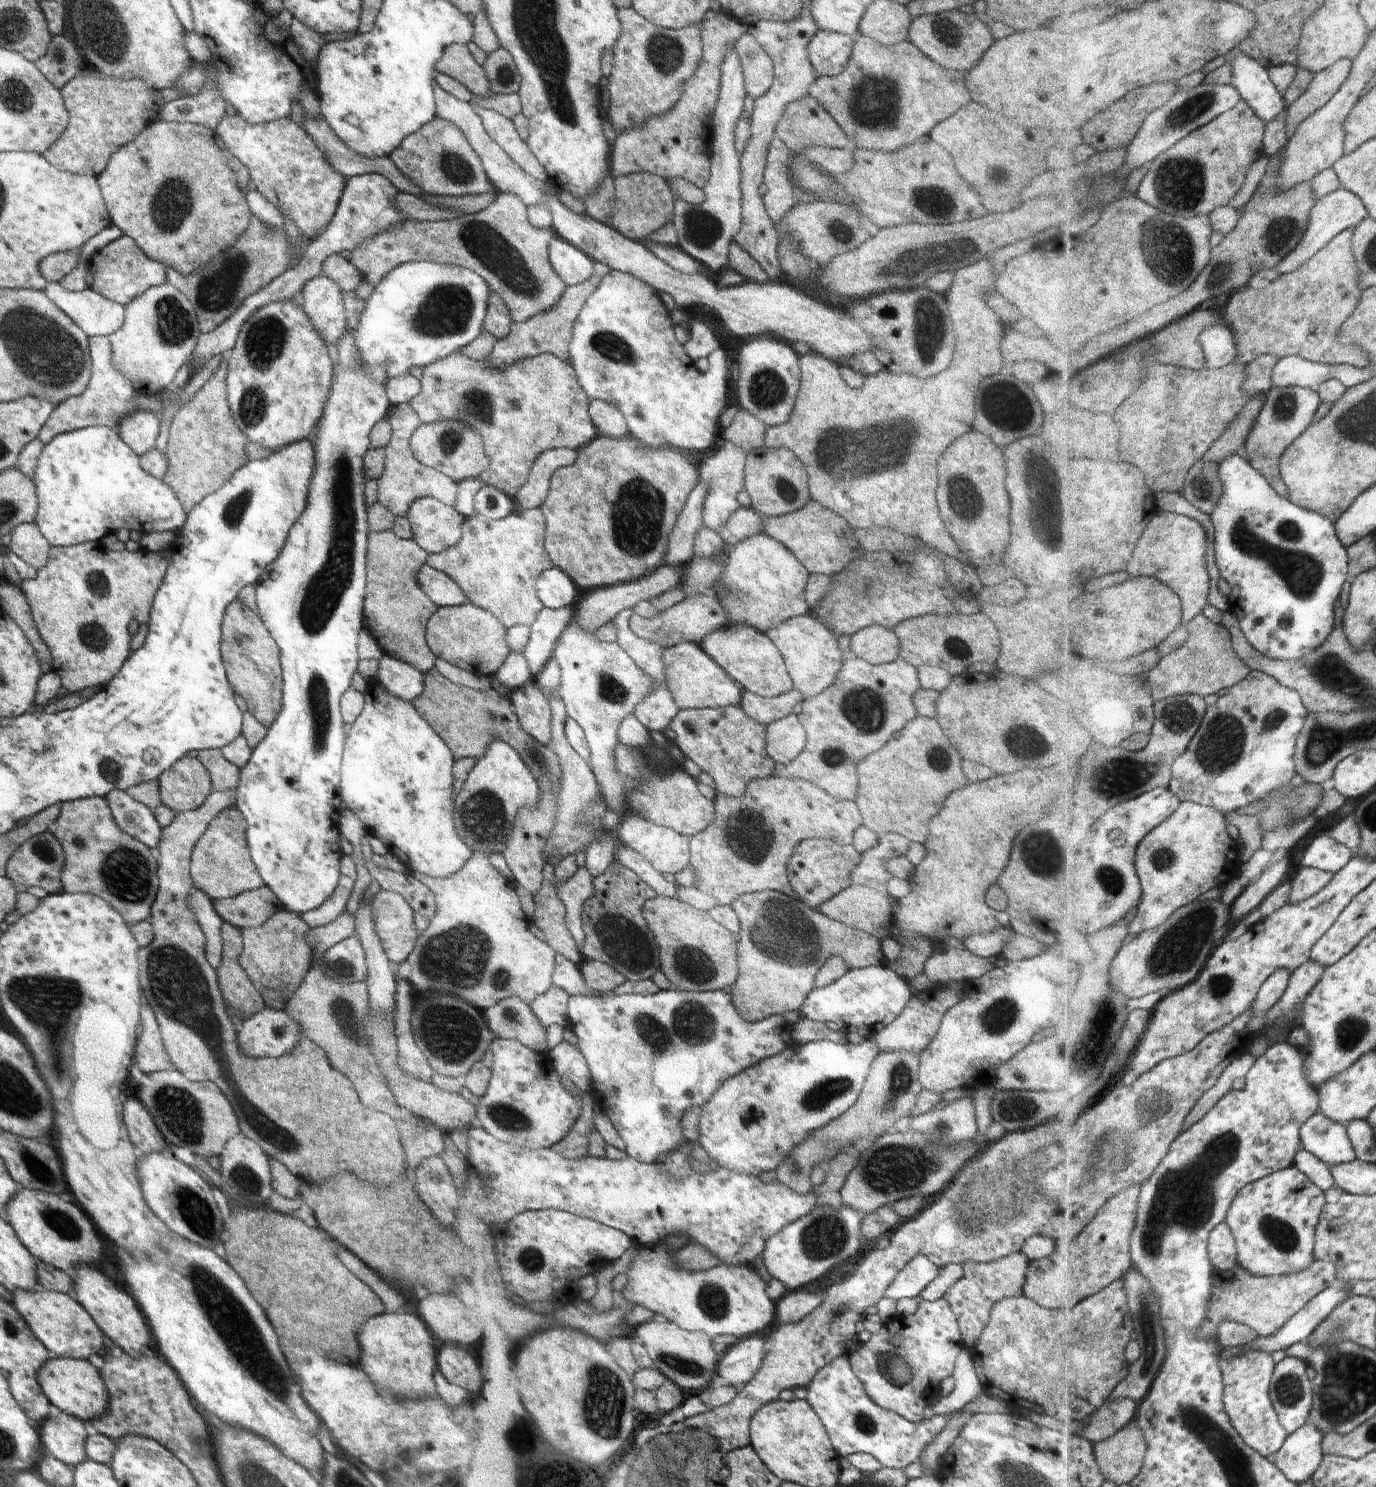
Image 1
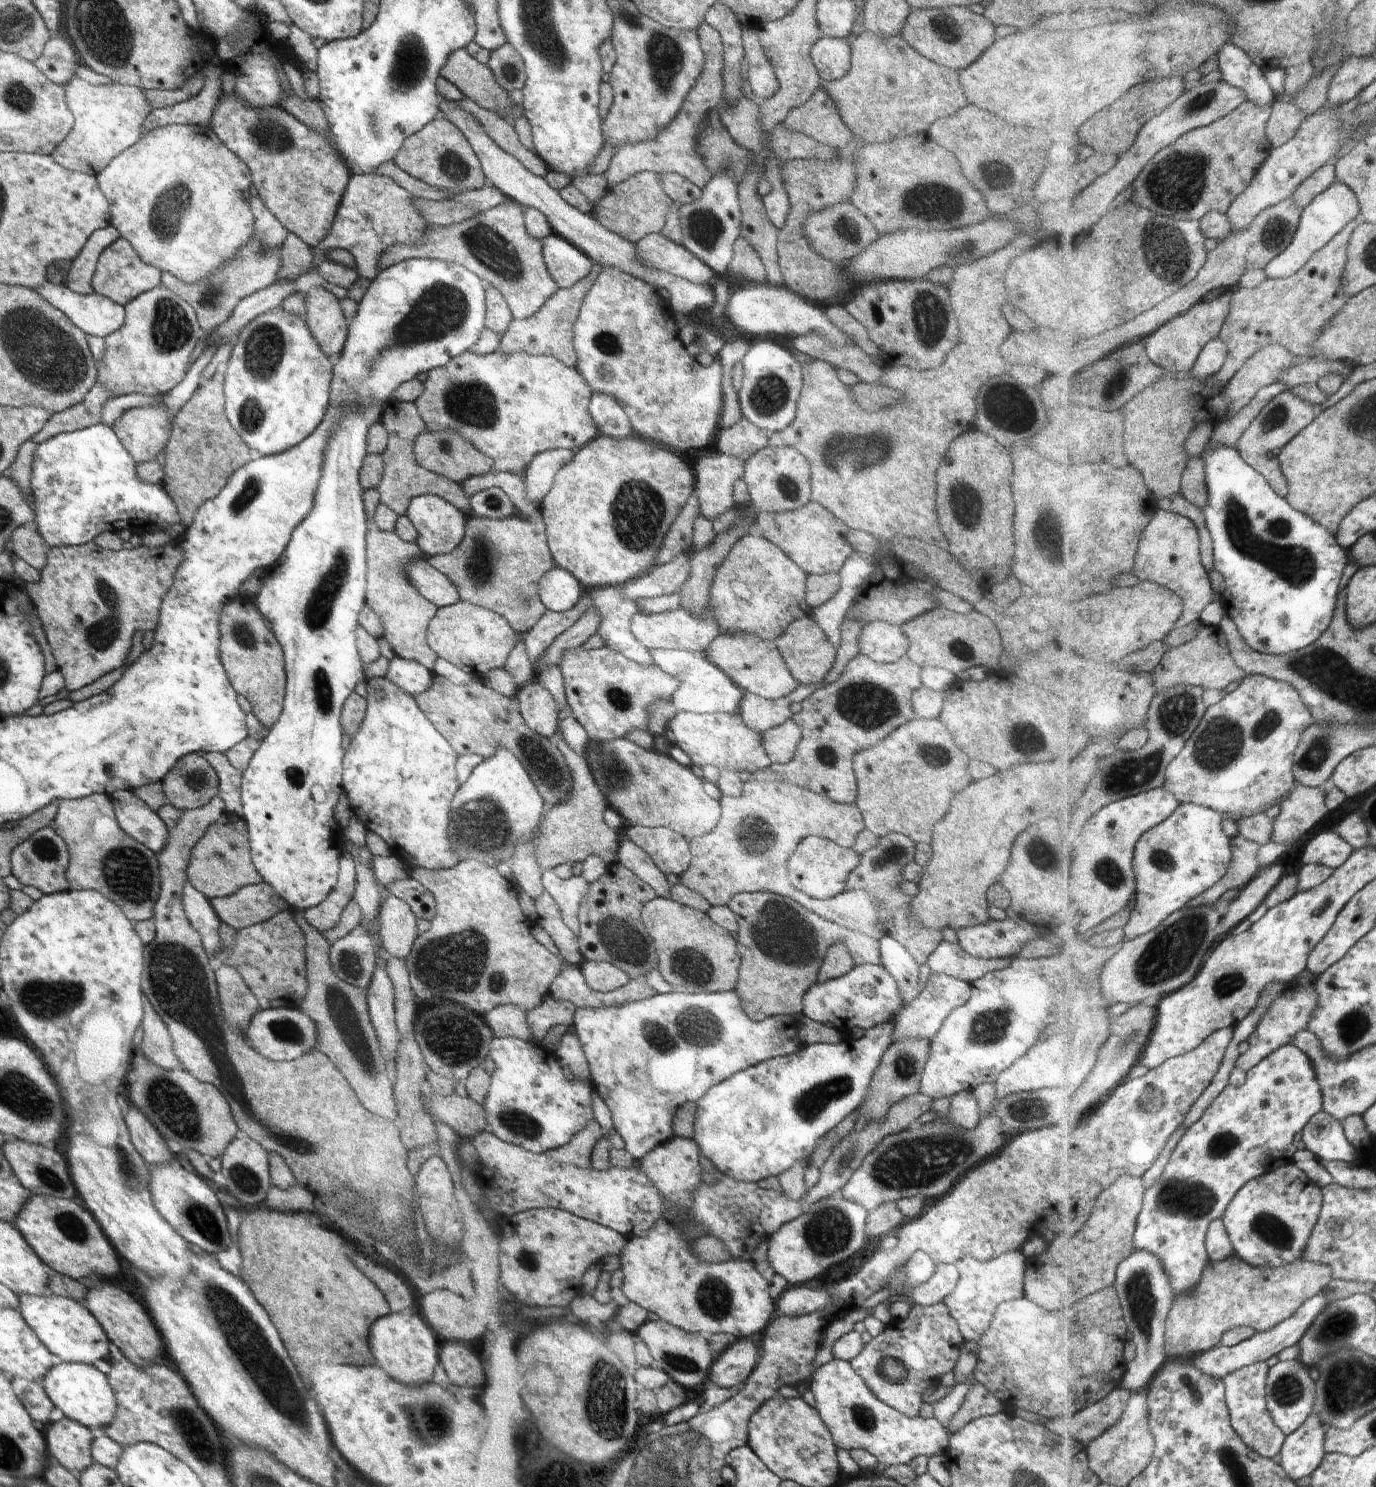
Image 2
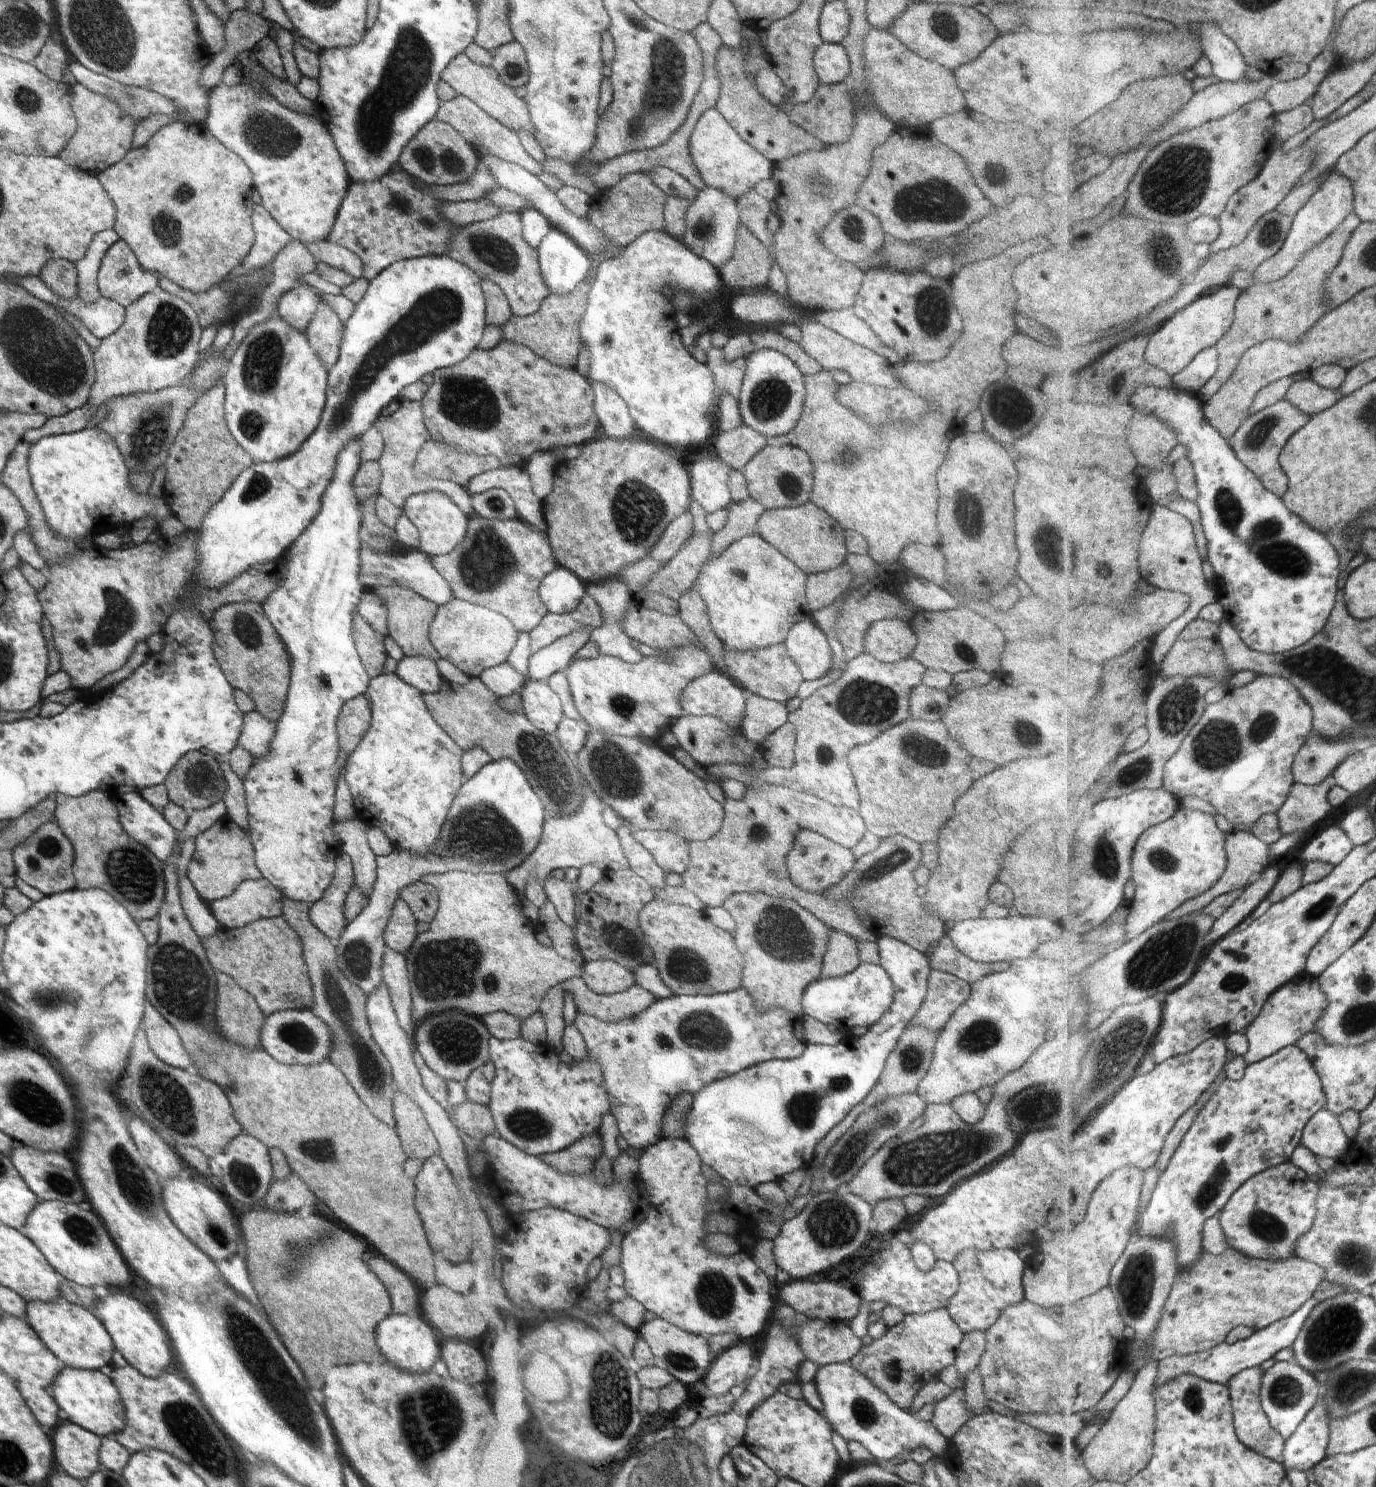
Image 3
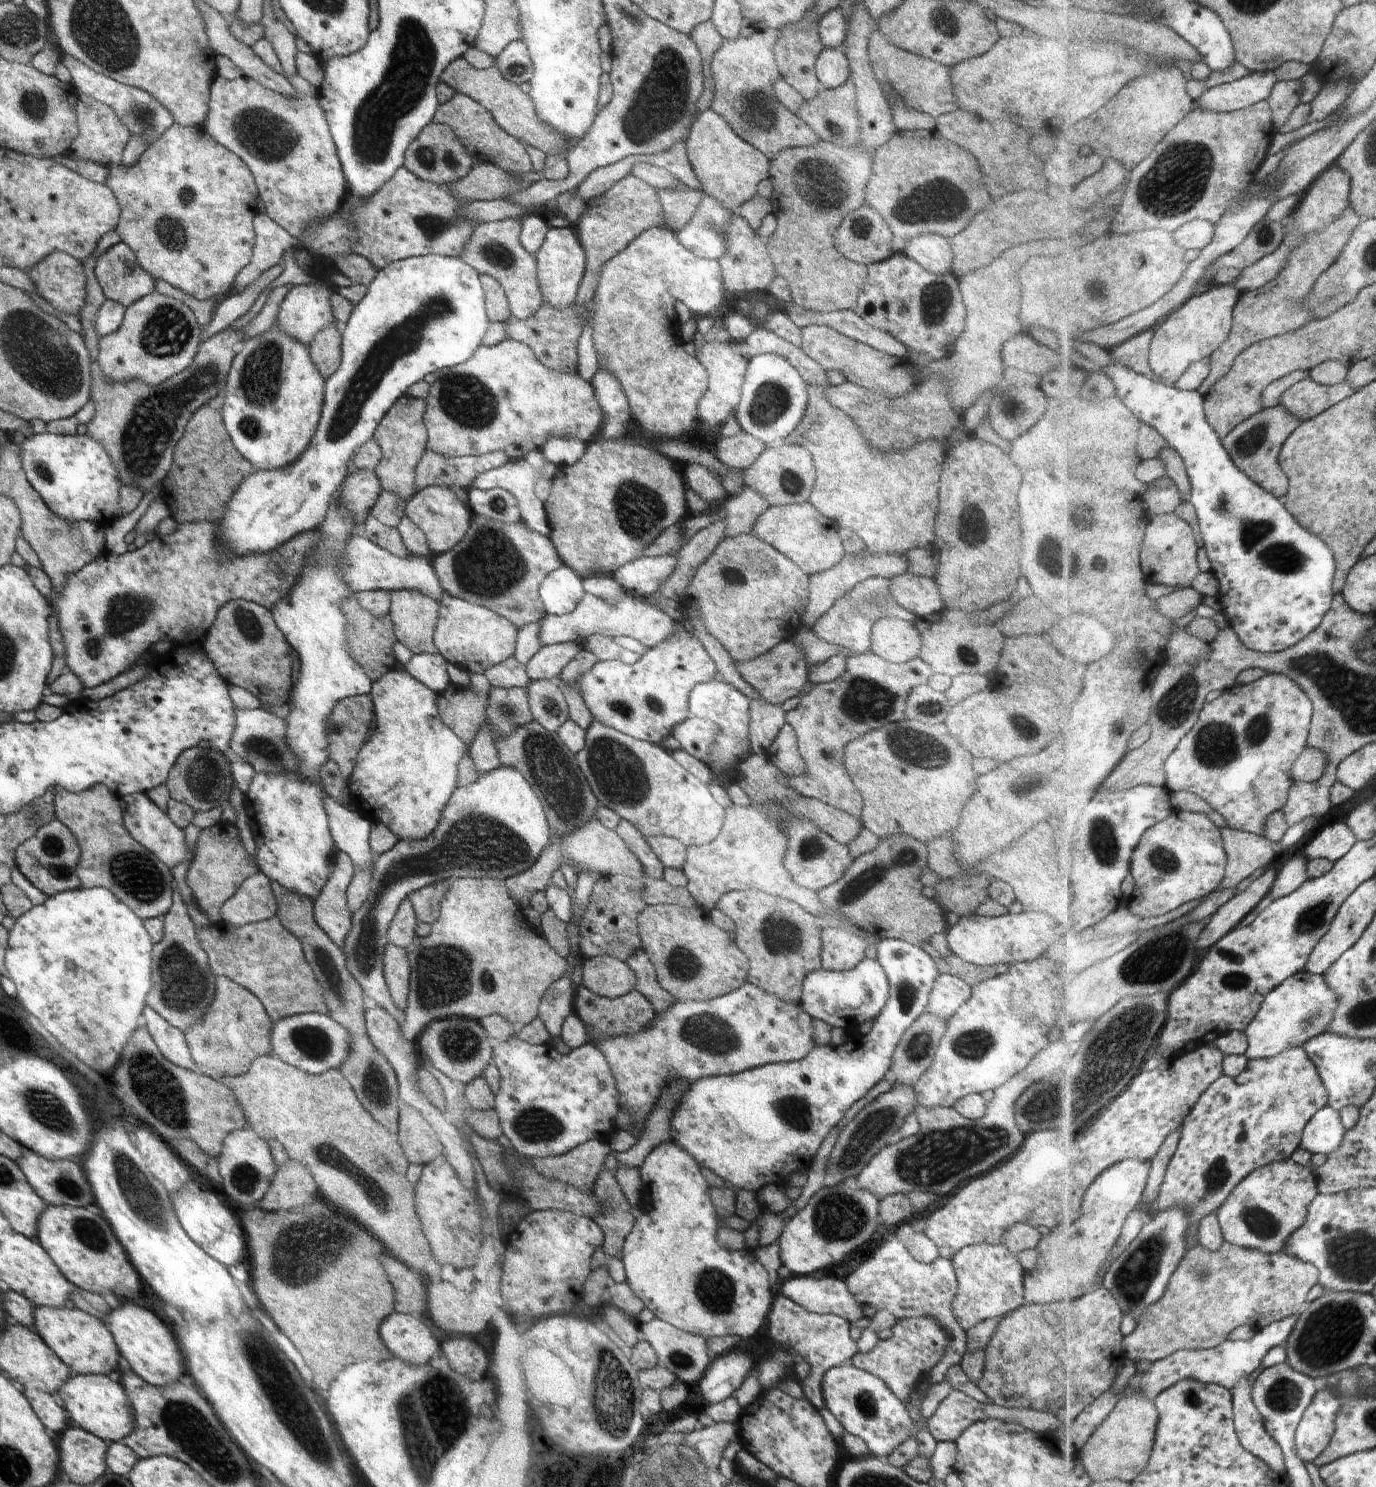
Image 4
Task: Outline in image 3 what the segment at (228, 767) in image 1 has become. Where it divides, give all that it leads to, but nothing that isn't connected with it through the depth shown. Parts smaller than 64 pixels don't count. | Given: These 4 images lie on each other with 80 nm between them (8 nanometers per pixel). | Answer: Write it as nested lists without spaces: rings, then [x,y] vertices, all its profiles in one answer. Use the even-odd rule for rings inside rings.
[[[215,755],[215,757],[227,782],[227,789],[222,800],[227,810],[226,816],[230,817],[249,836],[250,825],[243,780],[234,774],[226,756]]]

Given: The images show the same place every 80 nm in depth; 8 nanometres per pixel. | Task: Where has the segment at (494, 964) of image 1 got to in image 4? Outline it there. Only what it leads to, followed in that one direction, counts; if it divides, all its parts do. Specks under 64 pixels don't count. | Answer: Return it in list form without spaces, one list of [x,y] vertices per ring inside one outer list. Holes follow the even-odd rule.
[[[490,877],[482,879],[475,878],[454,878],[442,881],[449,886],[448,894],[441,902],[441,909],[438,920],[431,924],[431,931],[428,936],[420,937],[420,944],[407,954],[411,975],[409,980],[409,995],[407,1000],[407,1007],[405,1010],[405,1021],[401,1026],[401,1033],[406,1040],[416,1042],[424,1029],[434,1021],[441,1021],[444,1018],[462,1017],[466,1019],[480,1020],[484,1016],[490,1014],[500,1015],[504,1017],[509,1023],[519,1027],[520,1025],[527,1025],[539,1016],[539,1004],[541,1003],[544,993],[548,990],[550,984],[558,980],[568,968],[568,963],[565,958],[558,956],[552,947],[547,943],[547,940],[539,934],[536,934],[533,929],[528,926],[526,917],[523,911],[518,908],[517,904],[509,895],[506,883],[502,879],[490,880]]]

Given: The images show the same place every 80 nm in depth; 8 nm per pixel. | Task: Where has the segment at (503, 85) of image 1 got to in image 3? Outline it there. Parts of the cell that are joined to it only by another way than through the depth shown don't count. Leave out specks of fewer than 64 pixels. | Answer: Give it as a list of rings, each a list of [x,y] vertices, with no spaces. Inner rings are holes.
[[[516,40],[496,49],[491,66],[499,79],[513,89],[528,82],[529,64],[522,45]]]

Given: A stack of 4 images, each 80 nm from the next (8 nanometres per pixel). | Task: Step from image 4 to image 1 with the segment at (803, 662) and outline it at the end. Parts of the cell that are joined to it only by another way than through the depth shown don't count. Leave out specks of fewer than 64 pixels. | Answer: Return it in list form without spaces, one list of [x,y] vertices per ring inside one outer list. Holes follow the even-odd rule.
[[[727,623],[707,634],[700,646],[742,690],[756,693],[761,697],[775,697],[793,689],[793,682],[786,670],[783,656],[764,632],[746,625]]]

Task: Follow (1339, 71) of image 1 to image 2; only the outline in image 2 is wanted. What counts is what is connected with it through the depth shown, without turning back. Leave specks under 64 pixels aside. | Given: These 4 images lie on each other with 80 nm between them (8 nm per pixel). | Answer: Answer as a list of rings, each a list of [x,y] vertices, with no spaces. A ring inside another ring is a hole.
[[[1343,64],[1326,69],[1319,77],[1314,78],[1310,86],[1298,97],[1296,104],[1305,113],[1315,114],[1322,110],[1327,103],[1331,82]]]

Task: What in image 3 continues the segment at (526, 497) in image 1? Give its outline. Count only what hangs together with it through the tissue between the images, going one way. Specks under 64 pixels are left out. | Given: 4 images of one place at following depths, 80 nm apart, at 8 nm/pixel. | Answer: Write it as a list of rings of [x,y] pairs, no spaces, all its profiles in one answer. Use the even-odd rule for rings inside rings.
[[[549,451],[535,452],[526,461],[526,469],[531,478],[531,489],[540,499],[544,500],[552,492],[555,468],[559,462]]]

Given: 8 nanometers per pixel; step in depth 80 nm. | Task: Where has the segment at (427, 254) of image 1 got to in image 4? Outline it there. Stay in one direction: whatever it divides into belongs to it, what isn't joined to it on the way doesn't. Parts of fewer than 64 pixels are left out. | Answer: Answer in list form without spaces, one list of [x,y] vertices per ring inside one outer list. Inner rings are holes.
[[[518,219],[482,223],[474,231],[460,258],[477,270],[480,275],[484,273],[493,276],[504,289],[511,316],[523,321],[534,316],[544,302],[538,288],[535,256],[520,244],[520,233],[521,222]]]

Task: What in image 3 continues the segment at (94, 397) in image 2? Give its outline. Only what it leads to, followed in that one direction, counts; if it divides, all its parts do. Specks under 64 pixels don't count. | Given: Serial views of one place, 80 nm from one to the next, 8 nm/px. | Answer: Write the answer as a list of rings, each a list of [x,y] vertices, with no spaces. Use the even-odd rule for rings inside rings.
[[[88,402],[81,409],[67,412],[64,416],[47,418],[42,428],[26,429],[22,440],[33,443],[42,437],[81,431],[95,415],[96,411],[93,410],[91,403]]]

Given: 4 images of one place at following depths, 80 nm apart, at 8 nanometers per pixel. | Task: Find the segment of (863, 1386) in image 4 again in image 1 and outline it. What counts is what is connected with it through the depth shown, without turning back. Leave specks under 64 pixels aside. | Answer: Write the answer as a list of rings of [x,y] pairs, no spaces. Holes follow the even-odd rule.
[[[846,1355],[835,1358],[818,1370],[806,1389],[806,1400],[822,1421],[839,1457],[868,1453],[879,1460],[883,1467],[893,1469],[905,1469],[912,1461],[918,1460],[952,1416],[940,1415],[914,1424],[895,1412],[882,1408],[867,1395]]]

